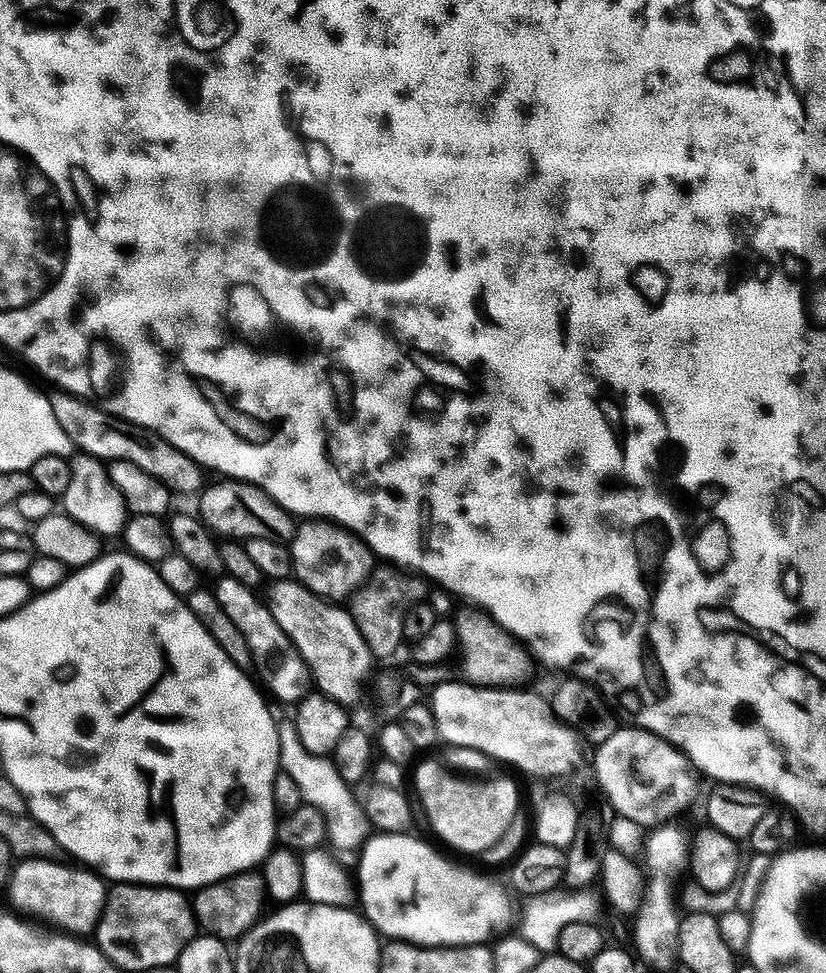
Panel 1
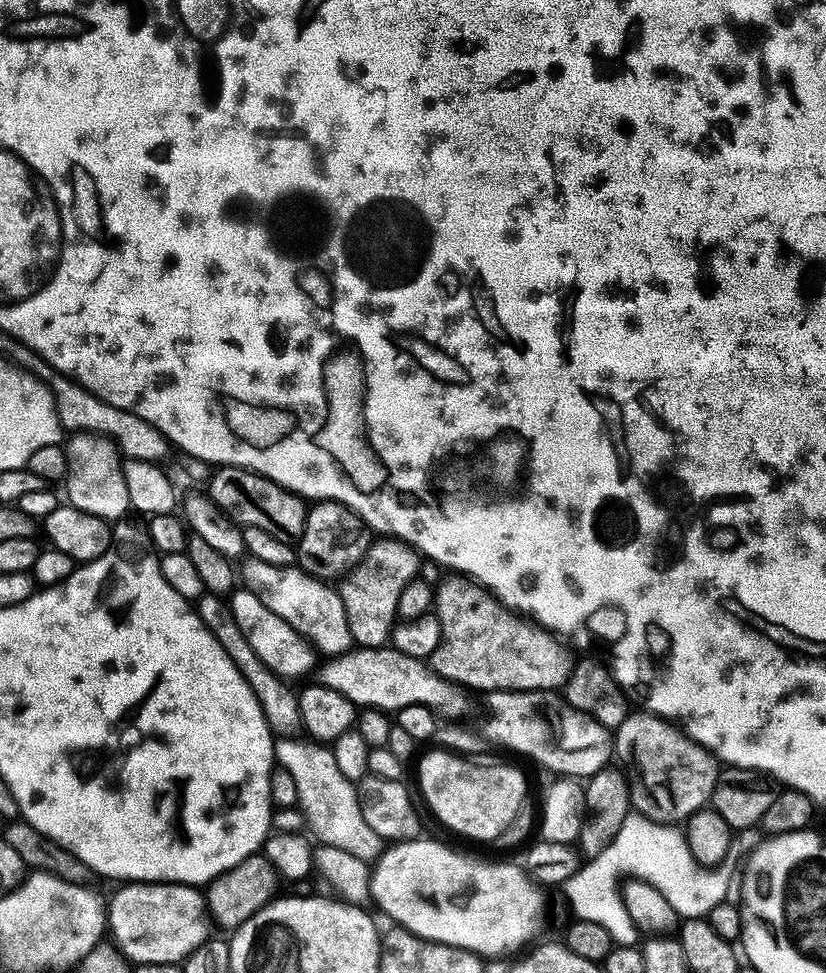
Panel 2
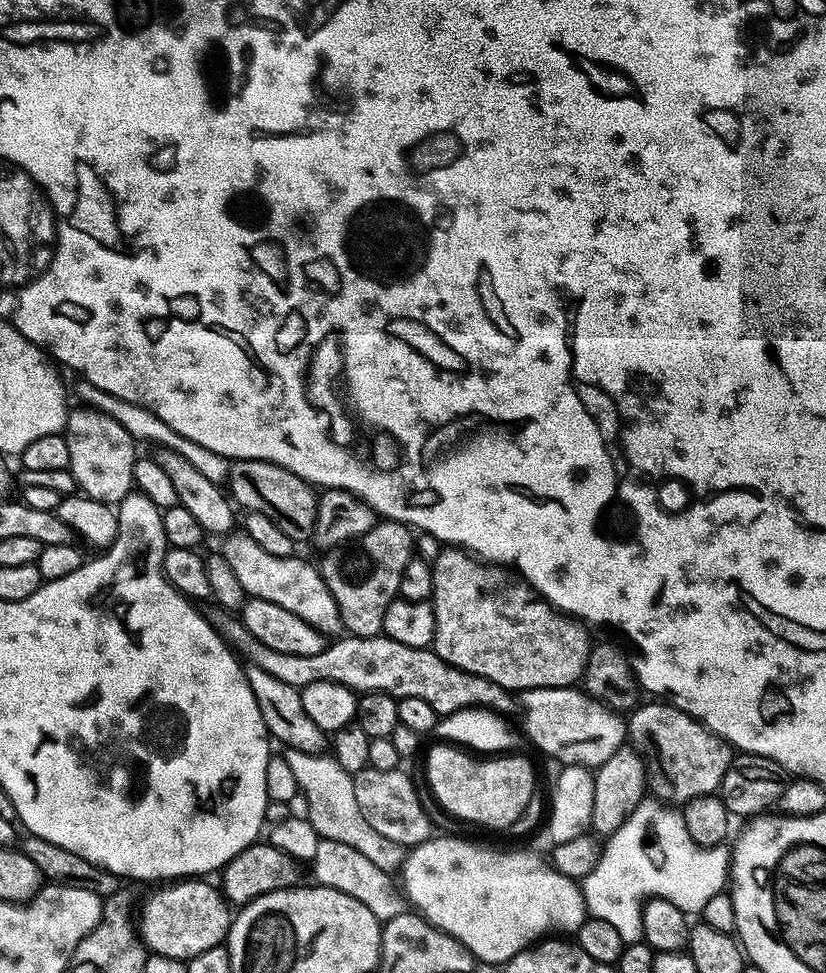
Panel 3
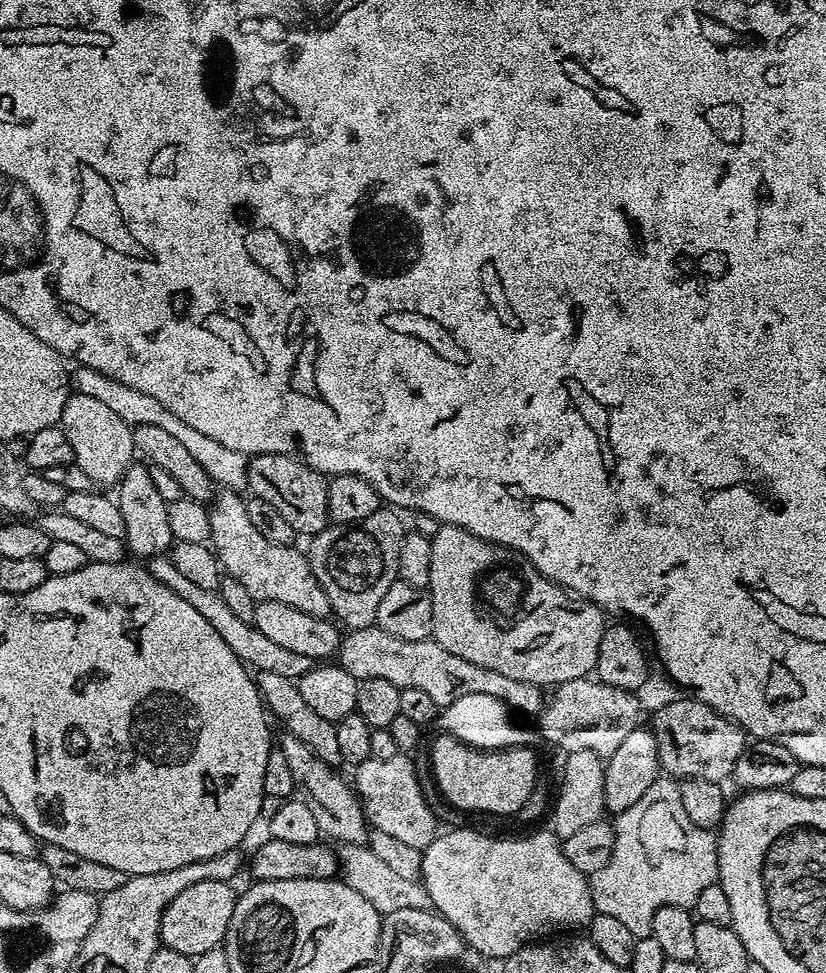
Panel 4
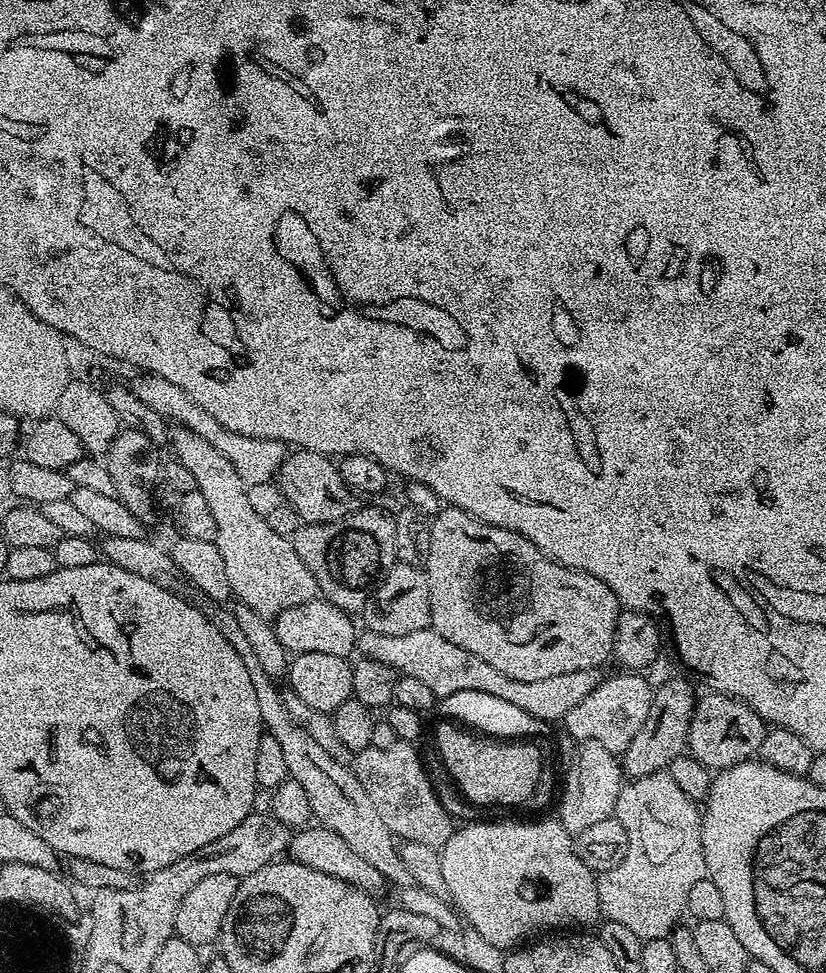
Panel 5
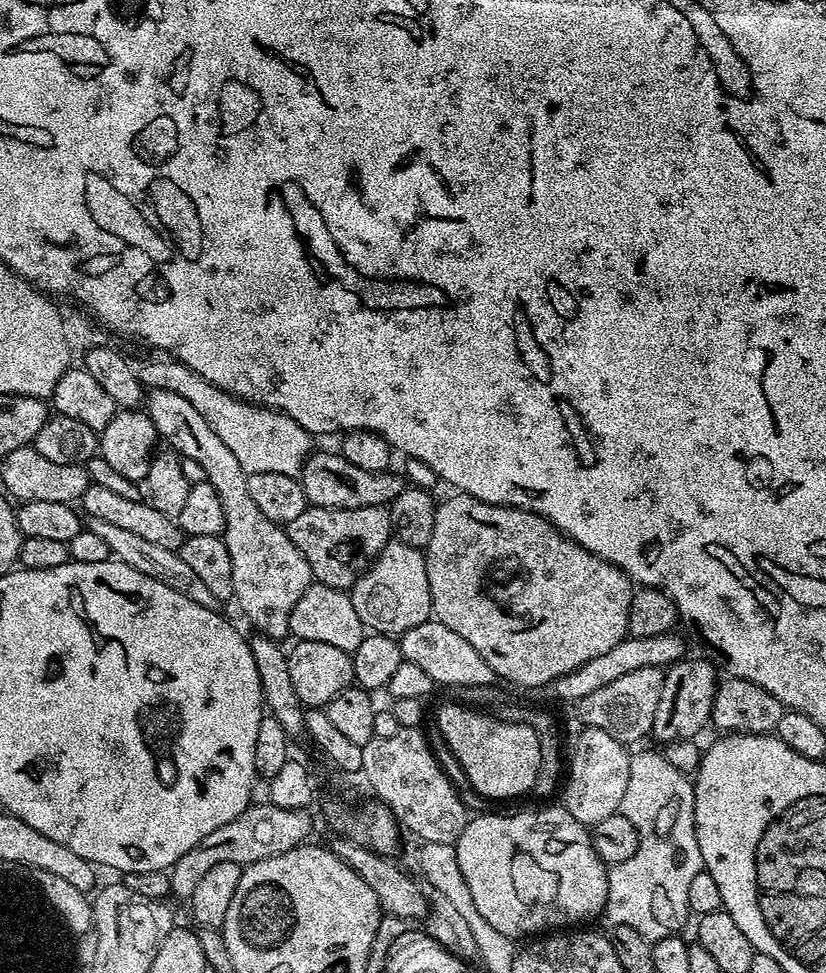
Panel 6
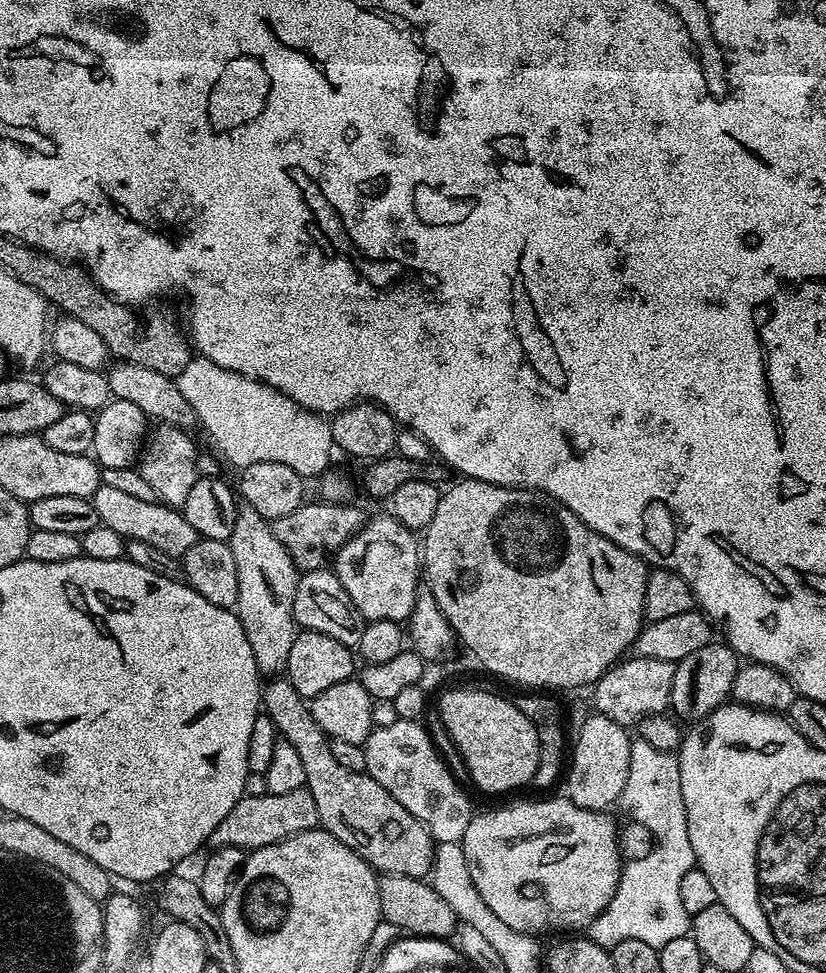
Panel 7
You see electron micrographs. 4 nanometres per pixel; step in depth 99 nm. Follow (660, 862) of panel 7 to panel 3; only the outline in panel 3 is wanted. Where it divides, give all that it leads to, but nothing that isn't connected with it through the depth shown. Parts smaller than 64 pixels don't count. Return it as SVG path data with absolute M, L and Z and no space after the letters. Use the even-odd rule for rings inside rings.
M642 799L621 828L607 837L594 870L582 881L587 915L594 920L610 922L624 945L639 944L644 939L642 901L645 898L674 902L685 914L700 914L714 894L725 891L730 880L732 853L729 845L698 846L698 842L690 838L683 815L675 807L651 799Z

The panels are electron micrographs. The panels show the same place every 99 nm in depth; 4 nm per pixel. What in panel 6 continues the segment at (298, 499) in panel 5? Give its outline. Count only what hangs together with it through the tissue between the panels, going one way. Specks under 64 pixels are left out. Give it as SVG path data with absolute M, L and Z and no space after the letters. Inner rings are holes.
M336 450L313 451L298 479L304 488L309 505L317 508L345 508L346 510L354 510L362 506L383 508L391 505L392 500L398 498L398 494L402 494L406 486L405 477L399 471L396 473L396 470L387 472L361 470Z

